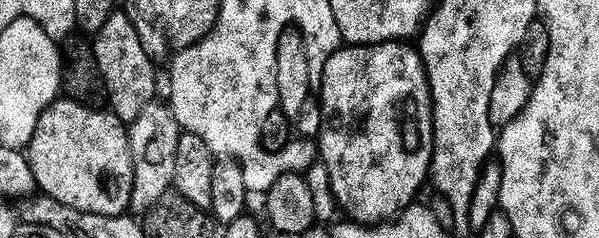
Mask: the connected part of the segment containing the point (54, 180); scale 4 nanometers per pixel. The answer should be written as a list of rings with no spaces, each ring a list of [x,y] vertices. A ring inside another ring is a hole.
[[[68,99],[54,101],[48,111],[39,119],[39,127],[35,127],[35,135],[31,139],[31,143],[27,146],[29,166],[37,180],[38,190],[44,196],[55,199],[75,211],[83,211],[84,213],[99,215],[100,217],[119,217],[130,212],[129,204],[133,198],[133,152],[129,146],[129,129],[127,128],[126,122],[120,121],[112,111],[106,111],[104,108],[102,108],[103,110],[88,109],[89,107],[88,104],[79,101],[70,101]]]

